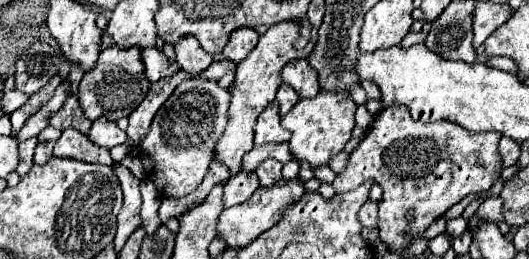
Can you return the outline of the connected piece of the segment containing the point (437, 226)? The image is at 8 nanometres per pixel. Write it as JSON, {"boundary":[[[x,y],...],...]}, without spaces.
{"boundary":[[[441,217],[440,220],[434,221],[430,227],[422,234],[418,235],[416,238],[426,238],[428,240],[433,239],[437,235],[446,231],[446,220]]]}

